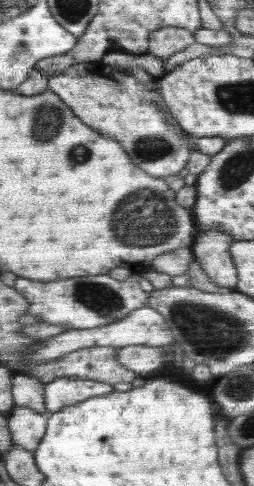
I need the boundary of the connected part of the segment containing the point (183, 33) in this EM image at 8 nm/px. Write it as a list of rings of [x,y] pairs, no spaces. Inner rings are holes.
[[[163,27],[148,36],[148,52],[166,59],[194,43],[194,33],[179,27]]]

